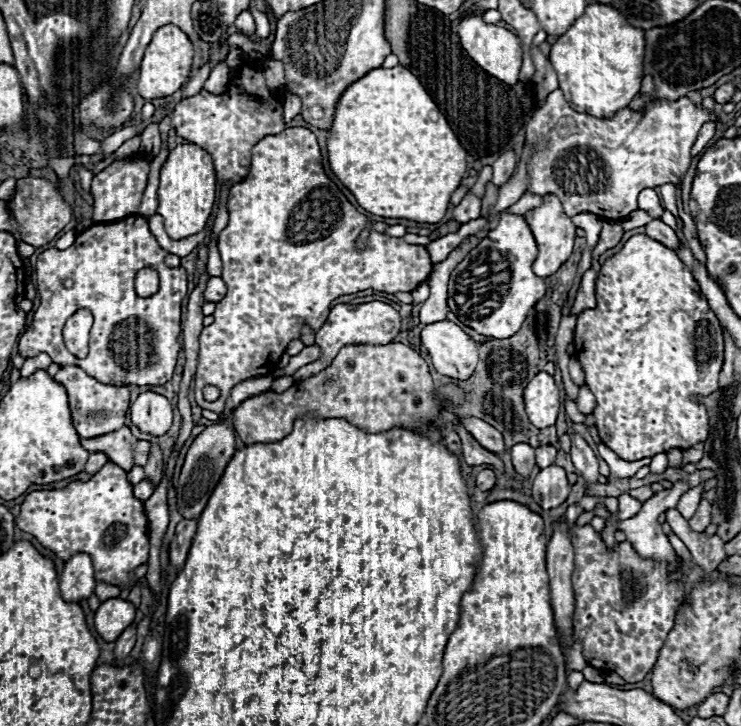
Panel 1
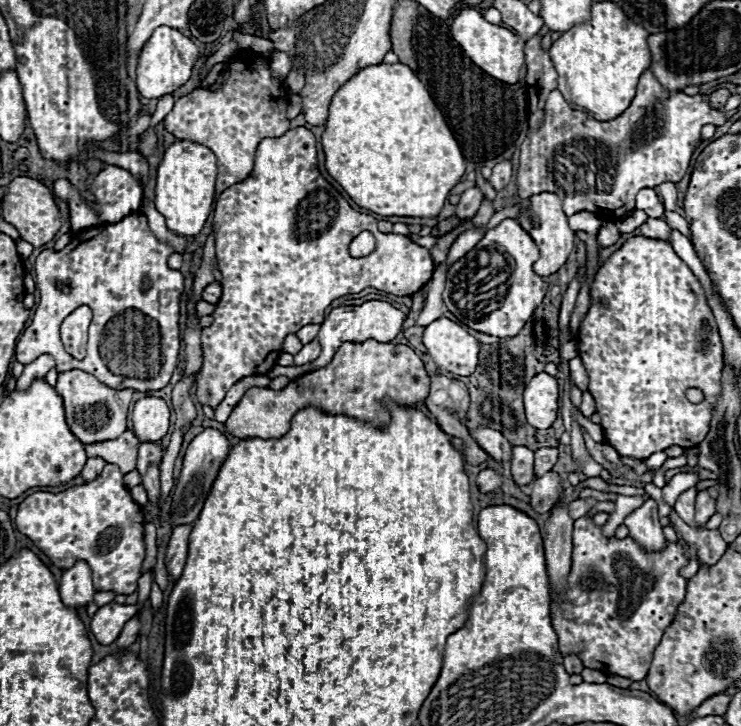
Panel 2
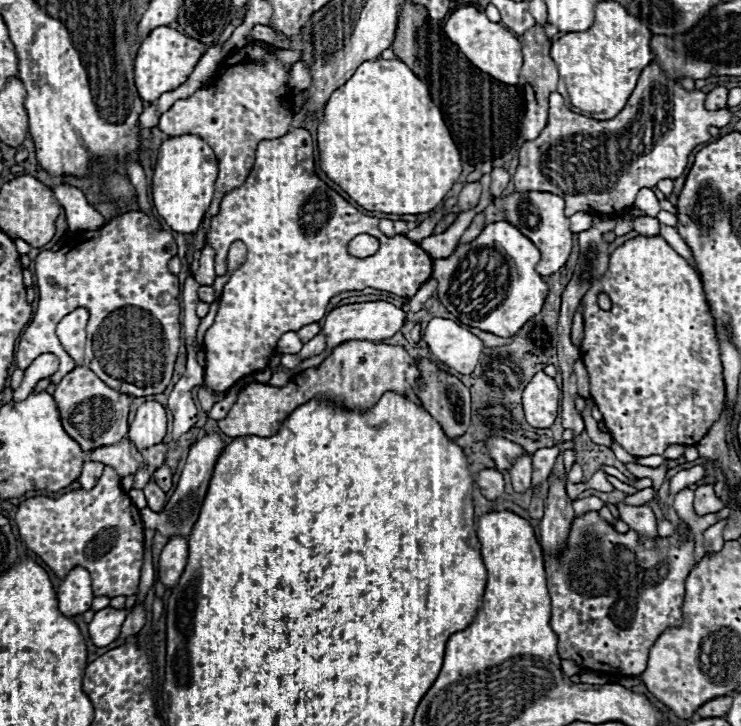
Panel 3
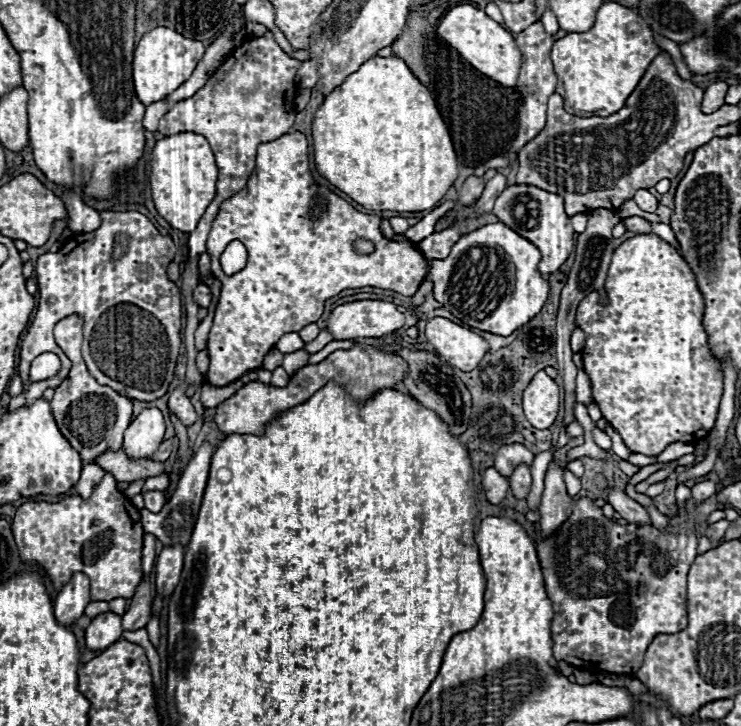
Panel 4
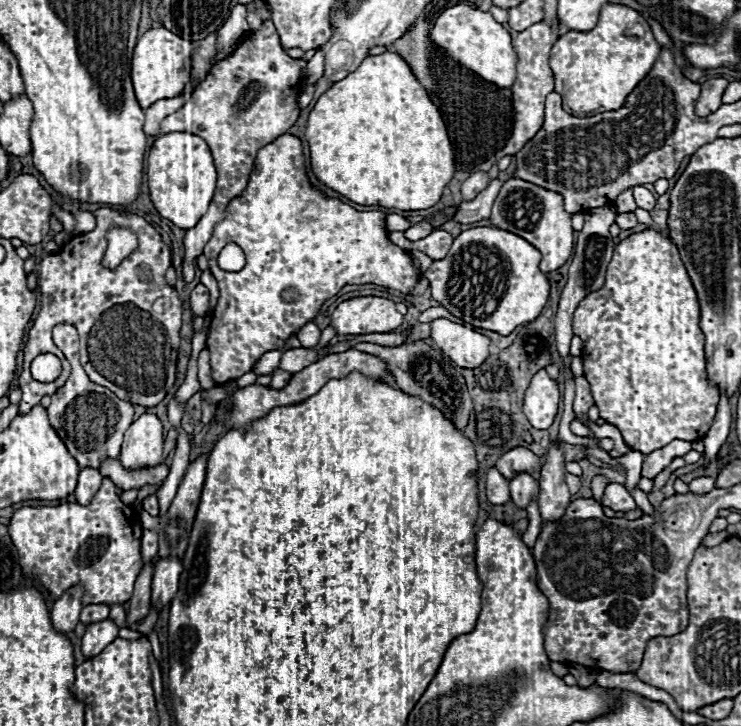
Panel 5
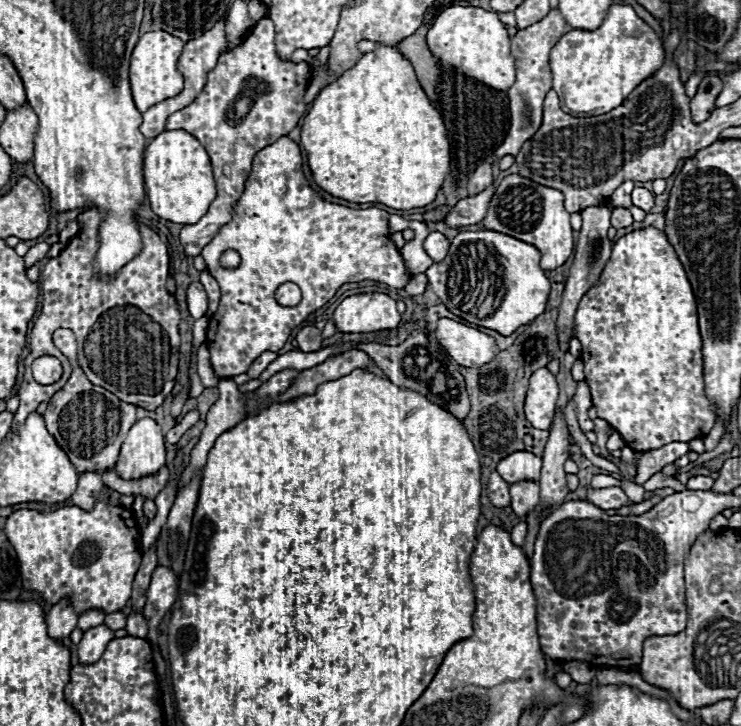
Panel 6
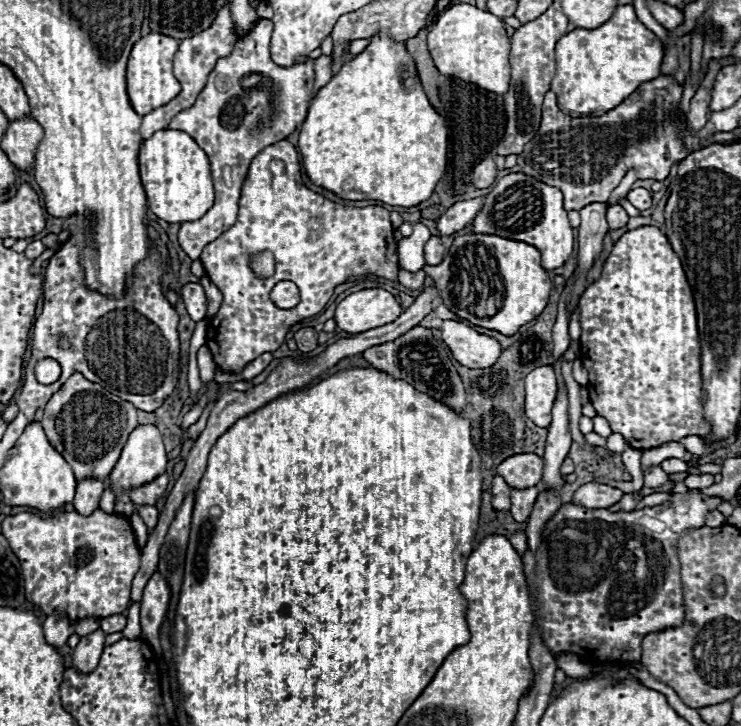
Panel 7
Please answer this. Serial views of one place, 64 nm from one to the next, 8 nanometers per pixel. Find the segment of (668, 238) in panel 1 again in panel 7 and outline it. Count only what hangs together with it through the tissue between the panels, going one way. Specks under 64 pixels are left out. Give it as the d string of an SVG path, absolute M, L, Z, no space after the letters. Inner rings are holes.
M610 204L606 210L606 220L608 220L608 226L612 230L622 228L628 222L628 214L624 212L624 208L620 204Z

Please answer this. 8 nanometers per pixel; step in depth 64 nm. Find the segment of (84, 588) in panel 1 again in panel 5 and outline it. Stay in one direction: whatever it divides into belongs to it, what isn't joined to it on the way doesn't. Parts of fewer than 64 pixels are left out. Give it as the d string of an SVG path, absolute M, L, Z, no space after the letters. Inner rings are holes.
M70 588L68 592L64 592L62 598L58 598L50 610L50 620L54 630L58 630L60 634L68 634L76 628L76 624L80 622L80 588Z

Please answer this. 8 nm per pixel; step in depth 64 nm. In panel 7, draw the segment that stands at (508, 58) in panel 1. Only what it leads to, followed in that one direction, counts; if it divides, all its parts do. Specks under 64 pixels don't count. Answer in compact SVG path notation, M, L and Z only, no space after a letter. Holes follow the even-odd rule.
M470 4L450 6L428 32L428 48L440 74L476 84L494 94L508 92L508 40L500 18Z

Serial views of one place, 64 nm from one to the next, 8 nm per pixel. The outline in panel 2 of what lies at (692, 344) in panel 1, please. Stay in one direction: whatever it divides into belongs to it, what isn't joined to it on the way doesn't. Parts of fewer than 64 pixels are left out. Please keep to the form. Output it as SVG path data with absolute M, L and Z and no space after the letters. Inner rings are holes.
M634 236L630 240L624 242L624 246L620 250L616 250L600 268L600 272L596 274L594 282L590 284L590 300L592 306L586 314L586 318L582 320L580 332L576 336L576 346L578 346L578 354L588 370L590 376L590 384L588 384L588 392L594 396L596 400L596 412L600 414L602 422L602 430L604 430L604 438L608 440L610 446L616 448L618 454L622 456L630 456L630 458L648 458L654 452L666 450L670 446L682 446L682 448L692 448L696 444L700 444L704 440L704 436L708 434L710 428L710 420L712 420L712 408L722 392L722 384L720 384L720 376L722 376L722 342L718 336L718 328L714 322L714 314L710 310L710 306L706 304L706 294L698 282L698 278L692 274L692 270L676 256L676 252L672 250L672 246L666 240L658 240L658 238L644 238L644 236ZM602 300L608 300L608 306L602 306ZM688 388L700 388L704 392L704 400L700 404L692 404L686 400L686 390Z

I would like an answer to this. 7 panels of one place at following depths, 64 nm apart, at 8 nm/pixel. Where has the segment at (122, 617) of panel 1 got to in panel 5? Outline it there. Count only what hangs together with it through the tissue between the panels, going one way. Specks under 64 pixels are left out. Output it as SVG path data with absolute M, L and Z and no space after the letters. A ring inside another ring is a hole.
M102 620L96 624L90 624L82 636L82 654L90 660L98 656L112 640L118 638L118 626L112 620Z

